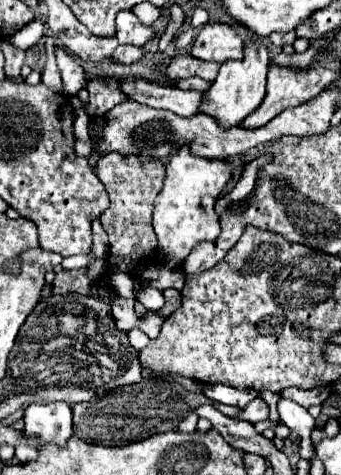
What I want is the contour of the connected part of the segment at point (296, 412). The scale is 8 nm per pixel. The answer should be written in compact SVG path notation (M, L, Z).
M280 399L278 413L280 413L282 423L290 427L290 431L298 433L302 439L310 439L310 433L316 427L316 419L304 407L300 407L298 403L290 399Z

